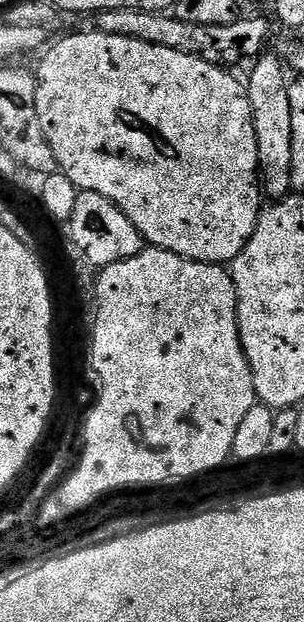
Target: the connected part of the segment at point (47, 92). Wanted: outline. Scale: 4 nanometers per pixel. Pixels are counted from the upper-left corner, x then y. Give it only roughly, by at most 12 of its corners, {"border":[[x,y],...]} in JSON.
{"border":[[93,29],[36,67],[59,172],[151,248],[264,210],[225,66]]}

